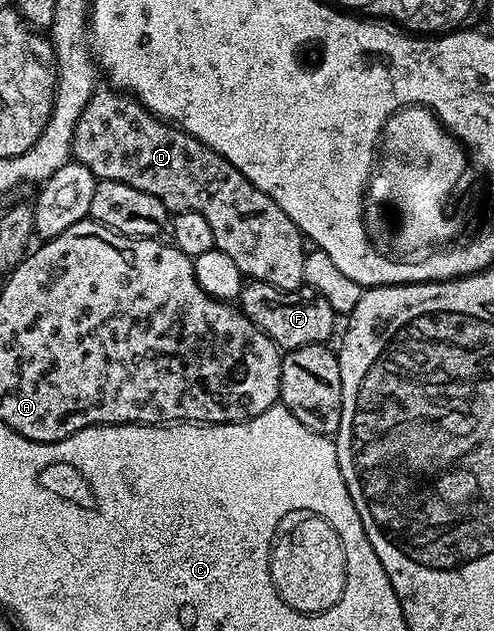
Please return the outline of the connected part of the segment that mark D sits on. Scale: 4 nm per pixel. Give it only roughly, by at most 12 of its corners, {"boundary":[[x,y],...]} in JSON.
{"boundary":[[95,88],[73,160],[196,211],[243,278],[303,288],[308,249],[224,155]]}

